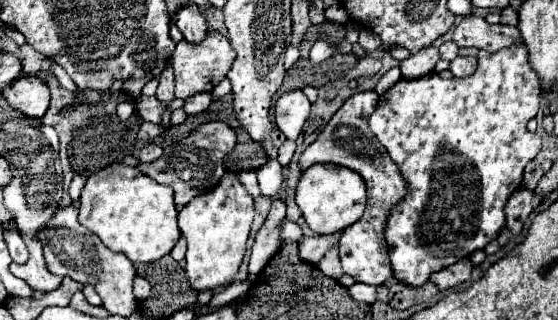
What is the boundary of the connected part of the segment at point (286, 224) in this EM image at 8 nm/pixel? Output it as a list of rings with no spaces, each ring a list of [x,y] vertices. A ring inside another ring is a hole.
[[[288,218],[282,220],[280,224],[280,242],[286,242],[286,240],[294,240],[294,242],[300,242],[304,238],[302,234],[302,228],[294,222],[290,222]]]

